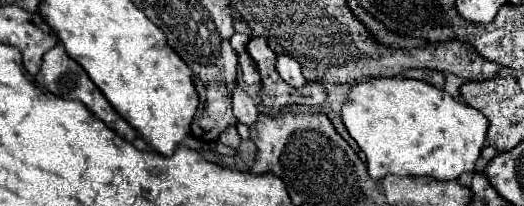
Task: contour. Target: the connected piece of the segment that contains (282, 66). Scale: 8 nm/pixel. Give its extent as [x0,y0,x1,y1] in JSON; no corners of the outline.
[277,54,305,86]

